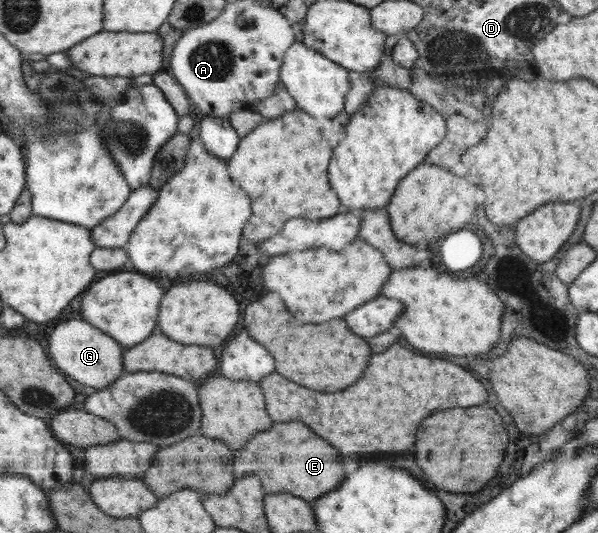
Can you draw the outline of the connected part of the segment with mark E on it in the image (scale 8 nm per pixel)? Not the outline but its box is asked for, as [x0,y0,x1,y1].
[234,421,346,503]

